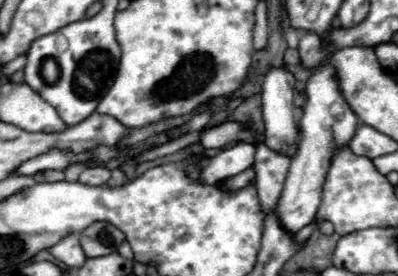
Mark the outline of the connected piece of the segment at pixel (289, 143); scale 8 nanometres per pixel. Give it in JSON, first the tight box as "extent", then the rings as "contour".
{"extent":[262,68,298,158],"contour":[[[272,68],[264,76],[262,84],[262,118],[264,118],[264,144],[272,148],[274,152],[280,152],[282,156],[292,158],[298,148],[298,122],[296,122],[296,106],[292,102],[294,96],[294,76],[286,68]]]}

